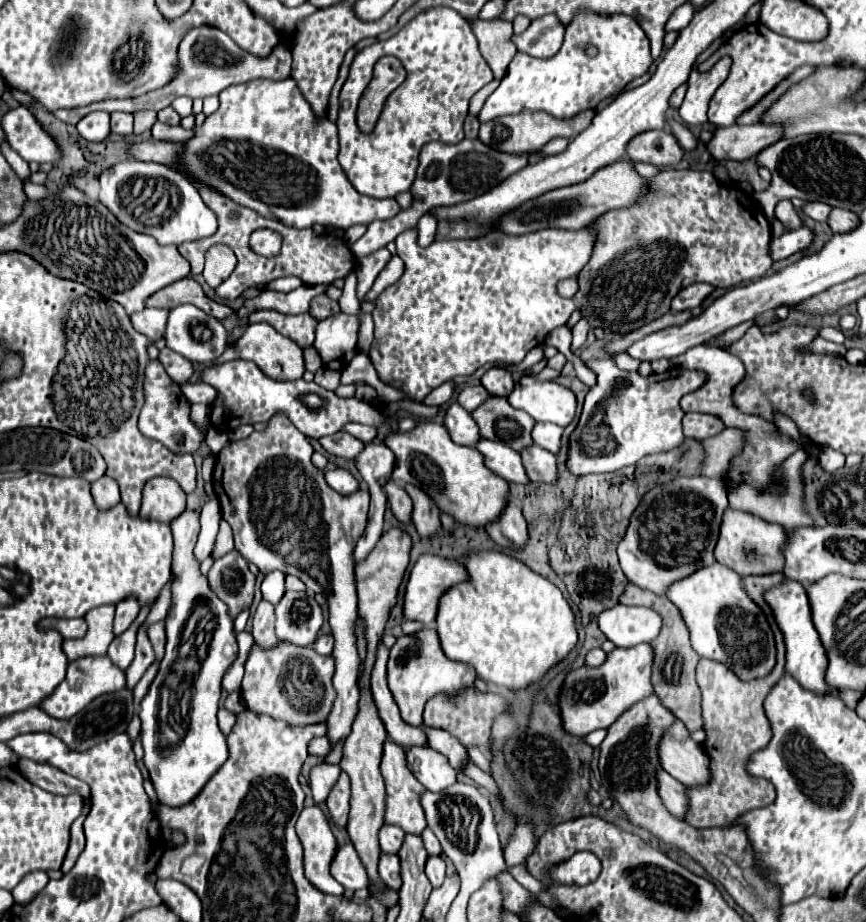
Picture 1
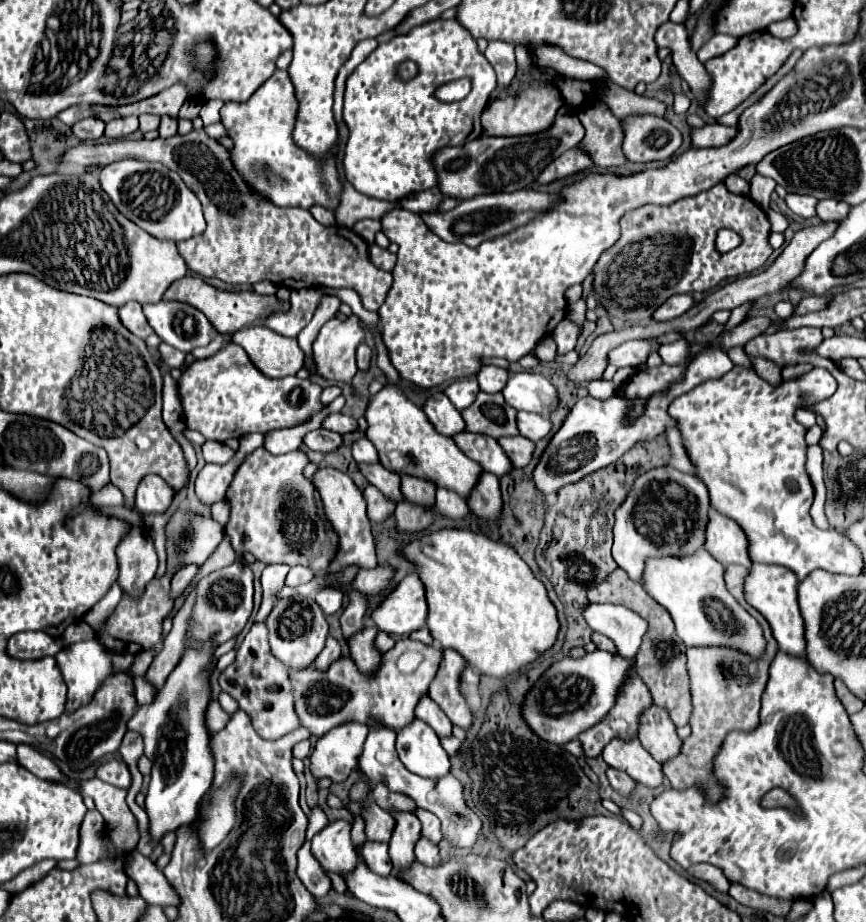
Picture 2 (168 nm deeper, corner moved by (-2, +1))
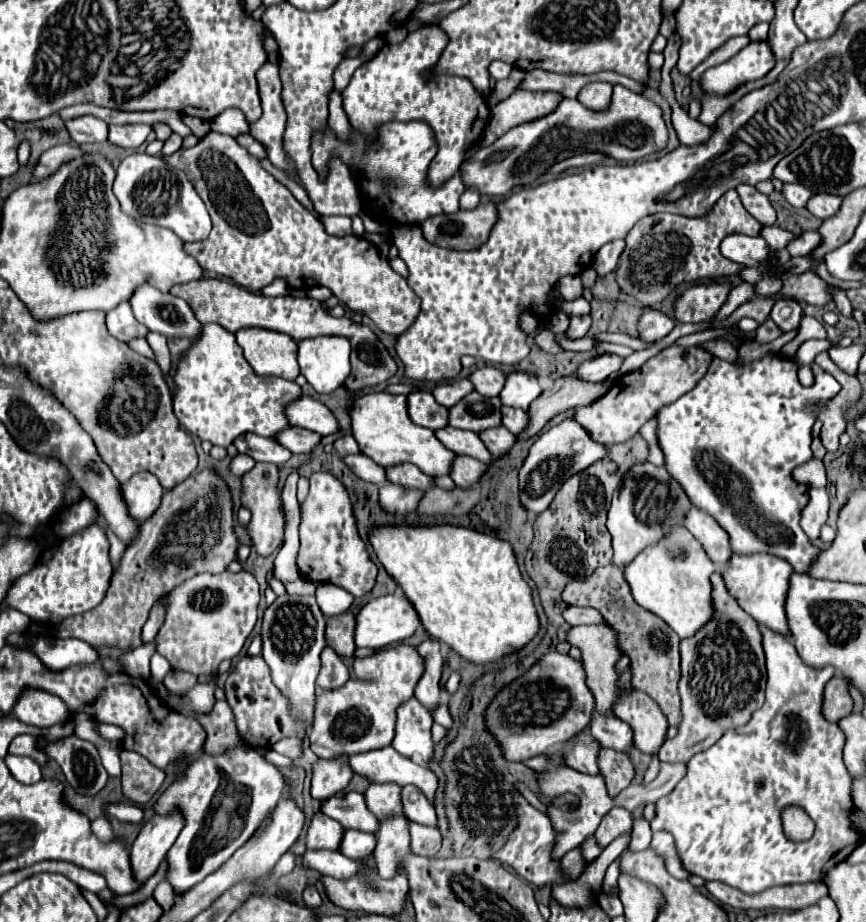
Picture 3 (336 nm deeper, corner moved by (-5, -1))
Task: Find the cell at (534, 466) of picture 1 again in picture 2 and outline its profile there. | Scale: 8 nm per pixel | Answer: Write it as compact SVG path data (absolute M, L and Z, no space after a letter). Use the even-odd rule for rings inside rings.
M517 435L515 439L497 439L497 441L499 441L499 445L503 449L507 449L507 455L511 459L513 467L523 469L523 467L527 467L531 463L533 451L535 451L535 443L533 441L521 437L521 435Z

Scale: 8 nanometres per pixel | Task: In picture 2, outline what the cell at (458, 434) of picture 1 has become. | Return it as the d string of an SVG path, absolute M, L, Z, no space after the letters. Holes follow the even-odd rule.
M445 393L431 395L427 399L423 411L429 415L429 421L435 425L435 429L441 435L453 437L453 435L465 431L465 423L463 423L461 411L449 401L449 397Z

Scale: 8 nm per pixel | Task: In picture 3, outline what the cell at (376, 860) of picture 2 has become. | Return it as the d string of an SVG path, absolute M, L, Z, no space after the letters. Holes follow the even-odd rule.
M344 829L340 847L342 847L340 853L358 861L358 859L374 853L374 835L362 833L362 831L356 831L356 829Z

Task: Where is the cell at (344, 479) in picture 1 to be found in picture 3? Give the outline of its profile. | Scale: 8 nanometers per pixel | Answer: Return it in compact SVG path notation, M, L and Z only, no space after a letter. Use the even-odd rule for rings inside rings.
M312 473L308 481L310 493L300 505L300 551L296 559L300 577L318 583L332 583L354 597L362 597L372 591L378 567L358 535L348 491L330 473Z

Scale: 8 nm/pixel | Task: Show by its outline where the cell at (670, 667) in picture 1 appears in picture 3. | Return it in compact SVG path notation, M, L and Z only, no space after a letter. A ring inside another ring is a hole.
M616 565L598 567L592 575L578 581L572 579L564 591L562 601L578 607L594 607L604 617L606 625L616 633L620 653L630 657L632 669L632 687L648 693L666 715L672 727L678 727L680 721L680 697L678 697L678 679L680 679L680 637L654 613L642 609L632 593L626 587L626 579L622 577L622 569Z

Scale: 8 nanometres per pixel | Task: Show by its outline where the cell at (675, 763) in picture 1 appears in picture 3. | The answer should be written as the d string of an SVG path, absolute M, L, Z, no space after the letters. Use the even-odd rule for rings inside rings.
M636 689L622 693L612 711L618 719L630 725L634 731L634 745L640 751L654 755L654 751L660 749L666 739L668 725L666 717L662 717L662 711L658 711L656 703L646 693Z

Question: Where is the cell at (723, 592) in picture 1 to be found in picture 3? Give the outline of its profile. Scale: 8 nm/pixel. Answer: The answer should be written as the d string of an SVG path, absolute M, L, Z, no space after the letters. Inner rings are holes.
M674 525L654 545L642 549L622 569L634 601L654 615L662 617L682 639L694 635L712 617L710 573L714 571L716 567L706 557L702 545L698 545L694 535L680 525Z

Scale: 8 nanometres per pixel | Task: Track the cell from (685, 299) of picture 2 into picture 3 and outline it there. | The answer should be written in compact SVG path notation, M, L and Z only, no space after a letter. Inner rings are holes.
M648 309L646 313L642 313L642 317L638 319L638 333L640 339L646 343L656 343L658 339L666 337L672 329L674 329L674 319L670 315L664 315L660 311L652 311Z

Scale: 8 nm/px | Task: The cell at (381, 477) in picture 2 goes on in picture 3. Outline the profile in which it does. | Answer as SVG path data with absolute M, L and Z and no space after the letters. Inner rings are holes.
M358 453L358 455L346 455L344 463L364 481L368 483L384 483L386 481L386 471L376 465L374 461L370 461L366 455Z

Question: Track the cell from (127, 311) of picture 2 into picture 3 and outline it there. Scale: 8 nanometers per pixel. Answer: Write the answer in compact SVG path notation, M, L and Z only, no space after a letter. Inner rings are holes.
M122 301L116 309L106 313L106 329L112 337L116 337L118 341L124 341L124 343L130 339L136 339L136 337L146 337L146 333L148 333L148 329L144 325L138 325L138 321L134 321L128 301Z

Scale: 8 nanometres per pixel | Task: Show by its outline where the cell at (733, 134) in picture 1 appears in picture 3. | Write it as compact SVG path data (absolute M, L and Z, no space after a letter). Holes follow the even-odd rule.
M662 85L662 95L670 101L670 107L672 107L672 125L676 129L676 135L680 139L682 145L698 145L698 143L704 143L710 135L712 135L712 127L706 127L702 125L700 121L692 119L674 99L672 99L672 91Z

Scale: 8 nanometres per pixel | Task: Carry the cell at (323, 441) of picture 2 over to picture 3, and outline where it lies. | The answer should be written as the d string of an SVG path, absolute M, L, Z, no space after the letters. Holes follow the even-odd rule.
M286 427L278 433L274 433L274 441L284 445L292 453L310 453L314 449L314 445L318 445L320 439L322 437L318 437L318 433L310 433L306 429L298 429L298 427Z

